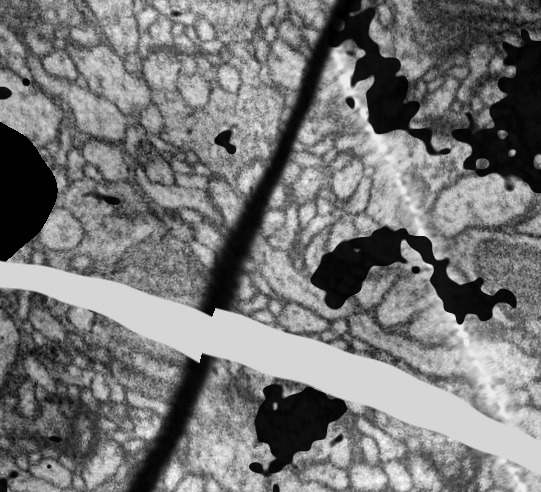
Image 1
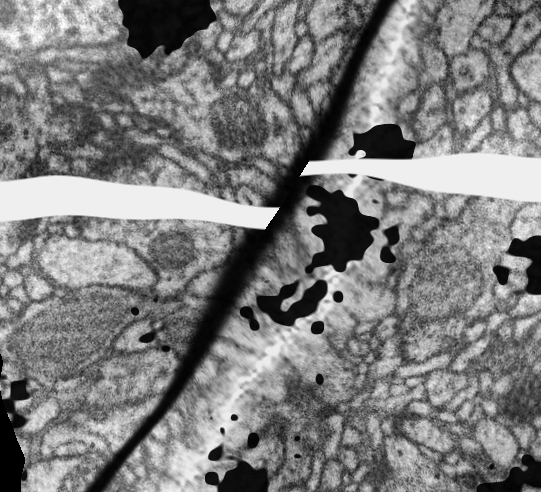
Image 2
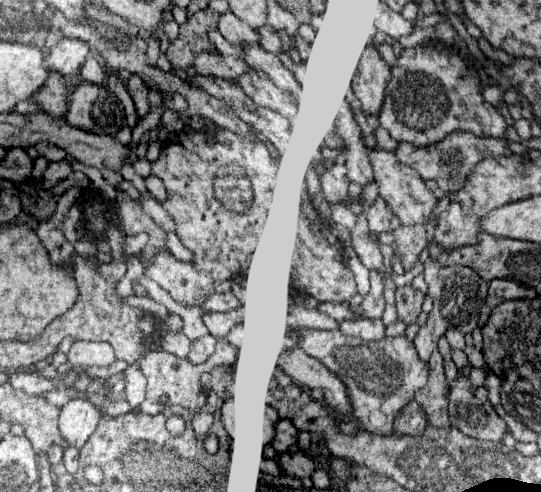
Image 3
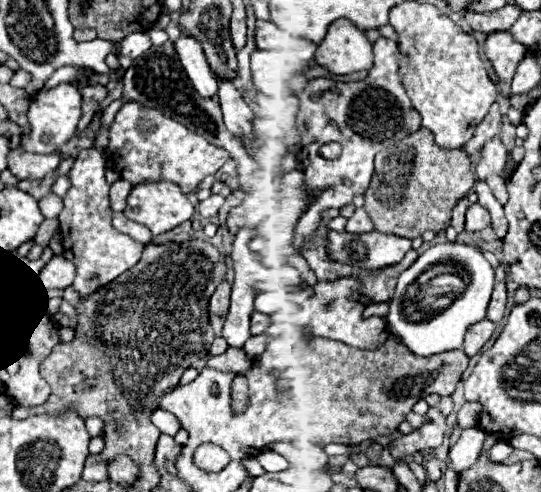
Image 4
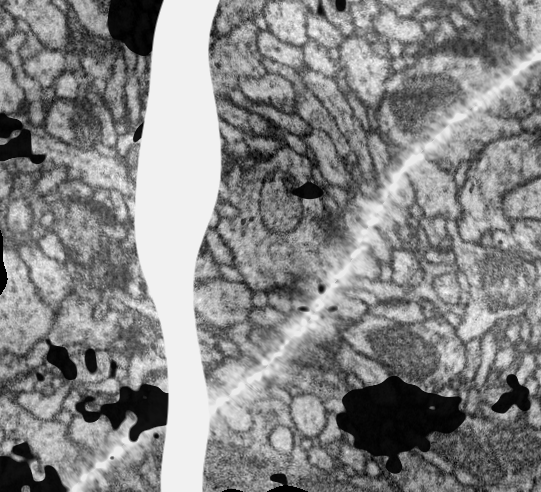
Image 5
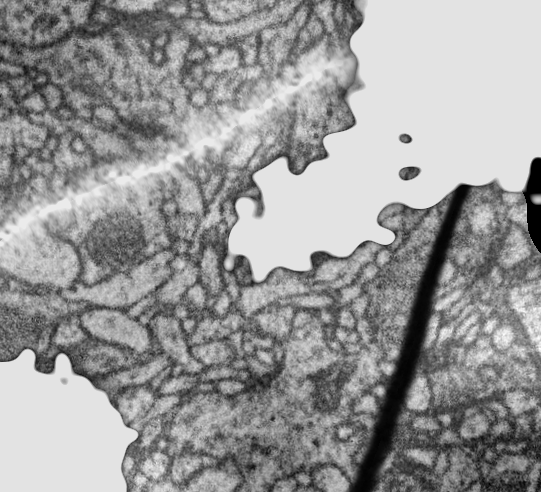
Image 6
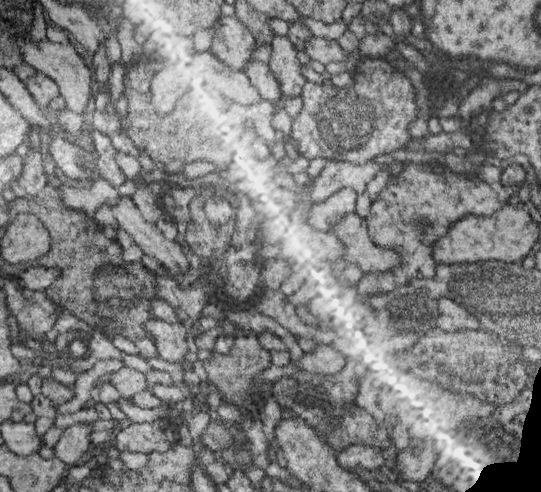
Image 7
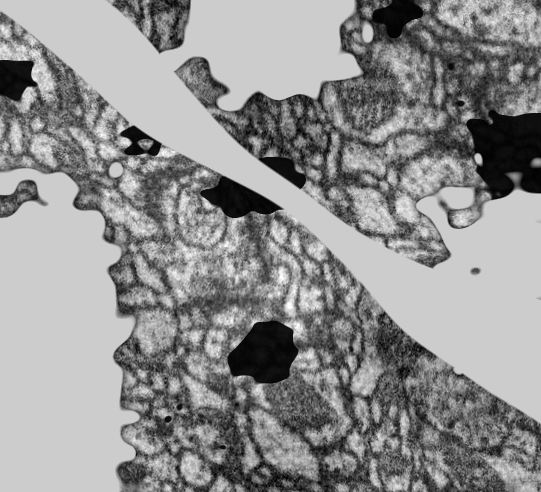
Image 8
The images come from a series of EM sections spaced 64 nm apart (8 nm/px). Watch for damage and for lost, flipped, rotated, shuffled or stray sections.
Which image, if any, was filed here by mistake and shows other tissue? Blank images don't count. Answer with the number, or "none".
4

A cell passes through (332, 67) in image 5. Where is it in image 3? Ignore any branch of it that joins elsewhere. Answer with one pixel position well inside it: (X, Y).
(271, 41)

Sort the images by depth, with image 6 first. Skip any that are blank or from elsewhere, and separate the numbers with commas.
6, 1, 2, 7, 8, 5, 3

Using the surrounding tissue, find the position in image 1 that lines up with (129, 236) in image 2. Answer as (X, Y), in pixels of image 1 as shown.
(440, 173)

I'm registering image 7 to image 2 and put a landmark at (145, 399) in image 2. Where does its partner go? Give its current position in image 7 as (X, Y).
(445, 380)

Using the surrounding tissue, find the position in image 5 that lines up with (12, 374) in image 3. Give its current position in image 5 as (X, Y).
(9, 391)

